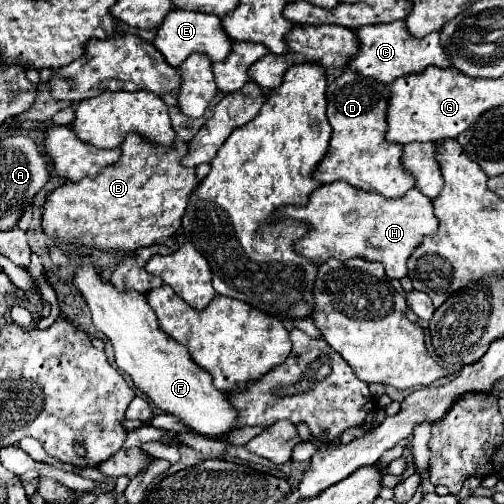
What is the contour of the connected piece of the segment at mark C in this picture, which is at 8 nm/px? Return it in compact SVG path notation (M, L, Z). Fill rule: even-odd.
M393 21L393 23L377 23L377 25L365 25L355 29L355 37L359 41L359 51L349 59L347 67L355 71L361 77L375 79L379 83L391 83L399 77L405 75L419 75L423 73L429 65L435 67L449 67L447 53L443 51L439 43L437 33L429 33L423 39L415 39L407 33L403 21Z

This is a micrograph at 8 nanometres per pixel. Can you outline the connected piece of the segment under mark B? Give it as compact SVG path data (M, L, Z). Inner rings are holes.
M131 133L121 143L121 157L117 163L103 167L97 177L87 177L77 183L67 181L65 185L57 187L47 201L43 203L43 231L47 237L57 239L59 243L91 247L105 253L133 253L147 245L167 245L175 231L181 227L181 217L187 205L191 191L197 187L195 169L181 167L181 159L187 153L185 143L175 143L173 147L163 145L149 145L143 137Z

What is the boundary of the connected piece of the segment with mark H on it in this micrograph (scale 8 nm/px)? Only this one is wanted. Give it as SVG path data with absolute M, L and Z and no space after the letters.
M335 181L317 187L303 207L279 207L273 219L295 219L309 227L307 235L295 241L295 251L311 263L323 263L329 257L339 261L361 257L365 261L383 263L389 279L407 275L407 259L411 249L419 245L423 235L435 233L439 221L433 215L431 199L411 189L403 197L387 199L377 191L361 191L347 181Z

